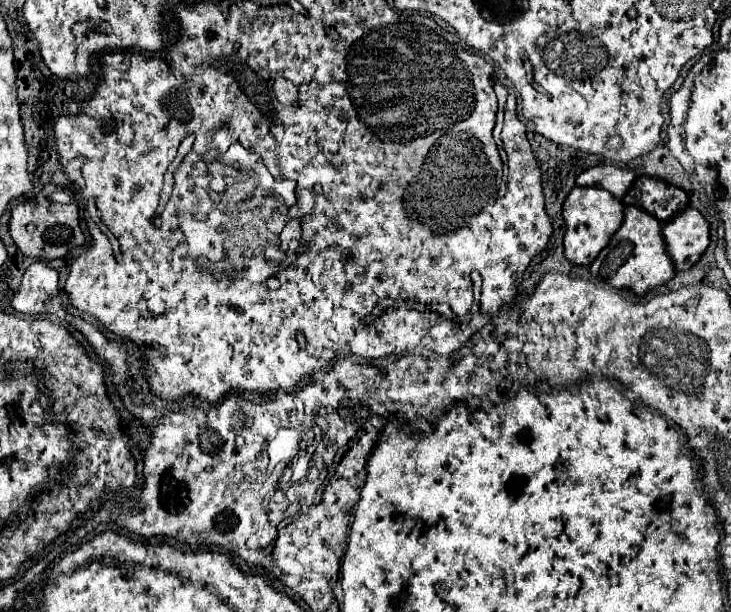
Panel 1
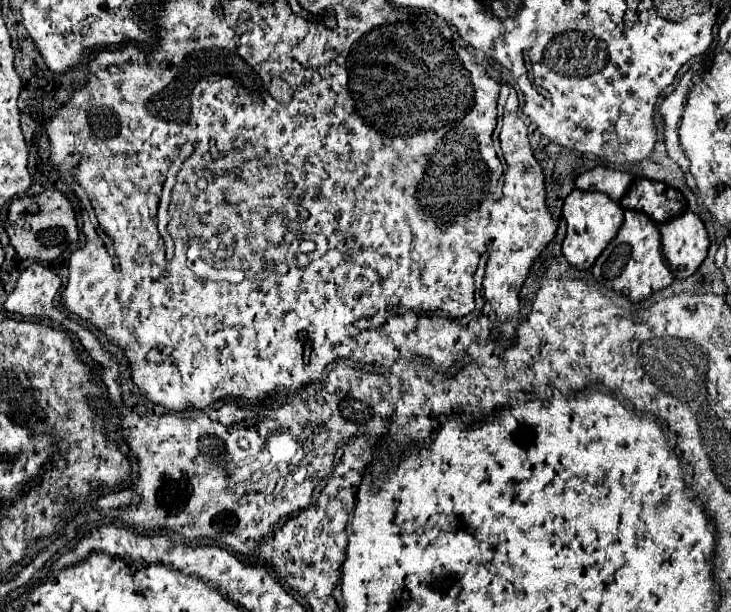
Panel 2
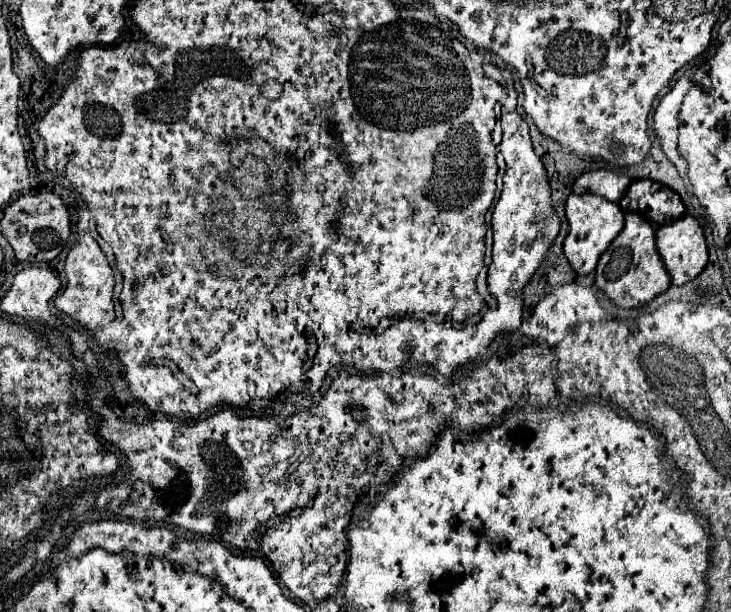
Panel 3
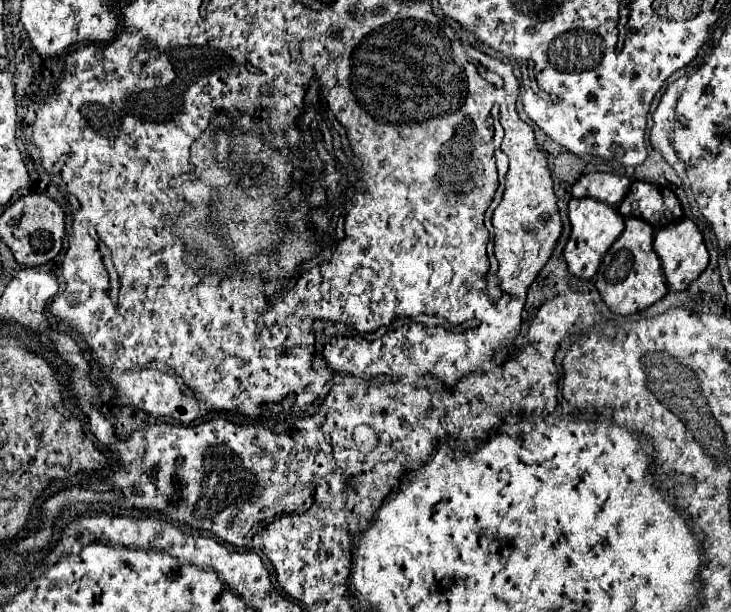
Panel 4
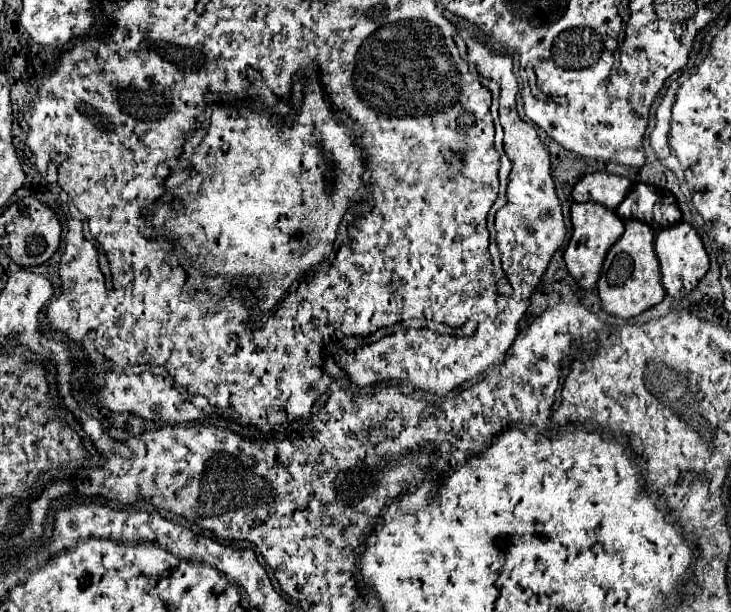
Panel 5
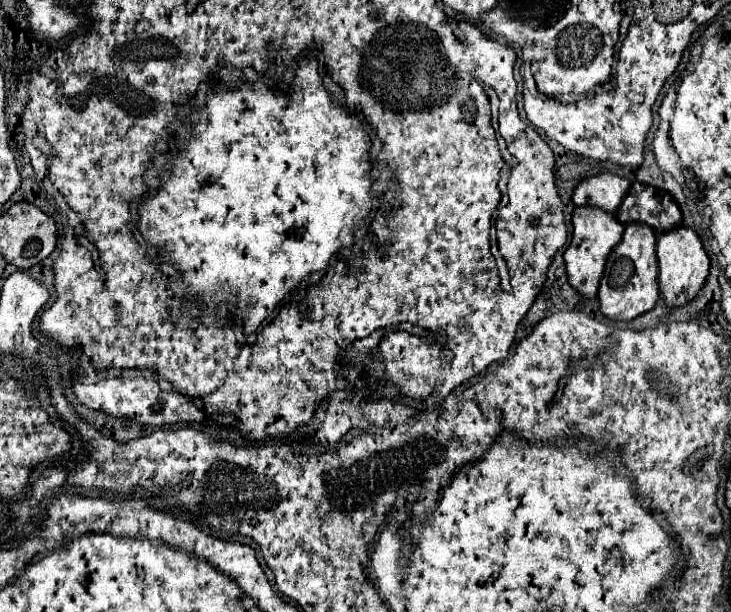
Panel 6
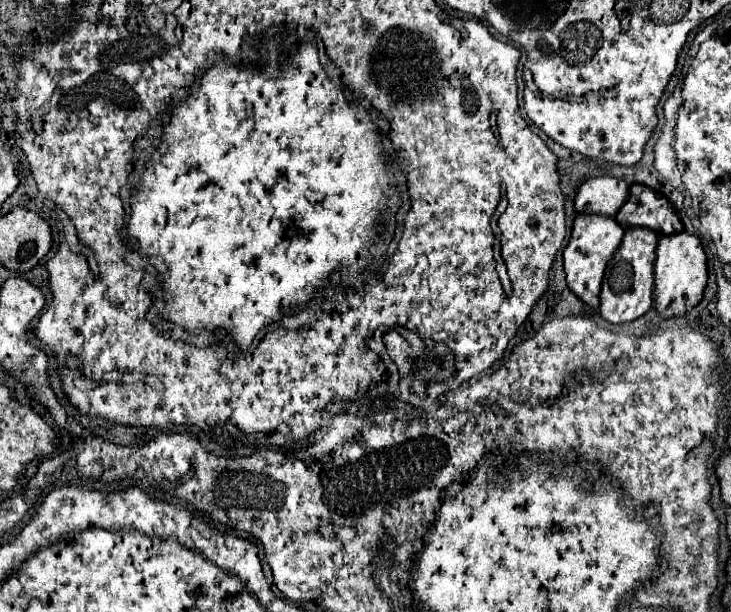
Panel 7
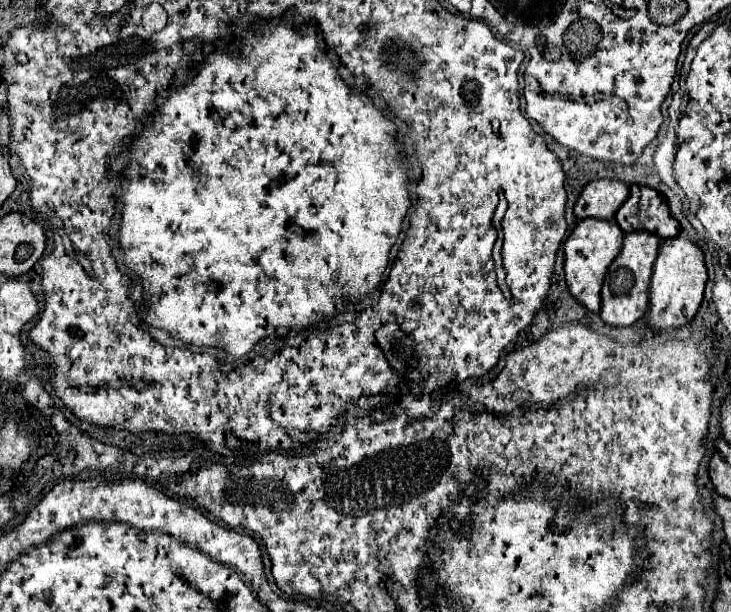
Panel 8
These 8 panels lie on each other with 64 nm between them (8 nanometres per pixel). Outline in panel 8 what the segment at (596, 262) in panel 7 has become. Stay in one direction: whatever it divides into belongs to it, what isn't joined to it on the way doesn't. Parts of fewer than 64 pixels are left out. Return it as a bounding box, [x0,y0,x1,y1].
[564,218,624,312]

